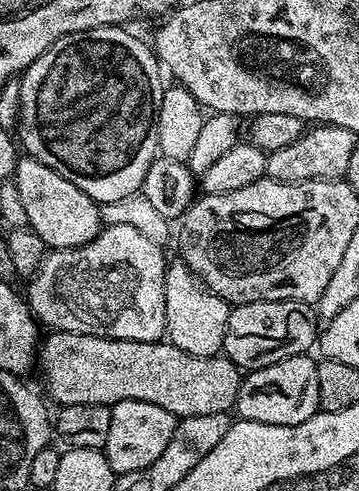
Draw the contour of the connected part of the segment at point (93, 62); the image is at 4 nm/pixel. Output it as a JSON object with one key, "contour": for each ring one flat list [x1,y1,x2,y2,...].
{"contour":[[104,26,103,28,91,28,87,32,75,32,55,40,43,56,39,56,20,75,21,84,21,115,17,118,16,137,19,146,28,157,39,160,39,164,47,164,63,180,71,180,75,188,79,188,87,196,91,196,94,202,100,204,111,200,123,200,127,196,138,193,147,176,147,168,151,168,154,158,158,157,157,148,157,117,159,116,159,104,163,100,165,86,161,82,162,67,159,65,157,56,153,52,152,45,133,34,128,34,125,26]]}

